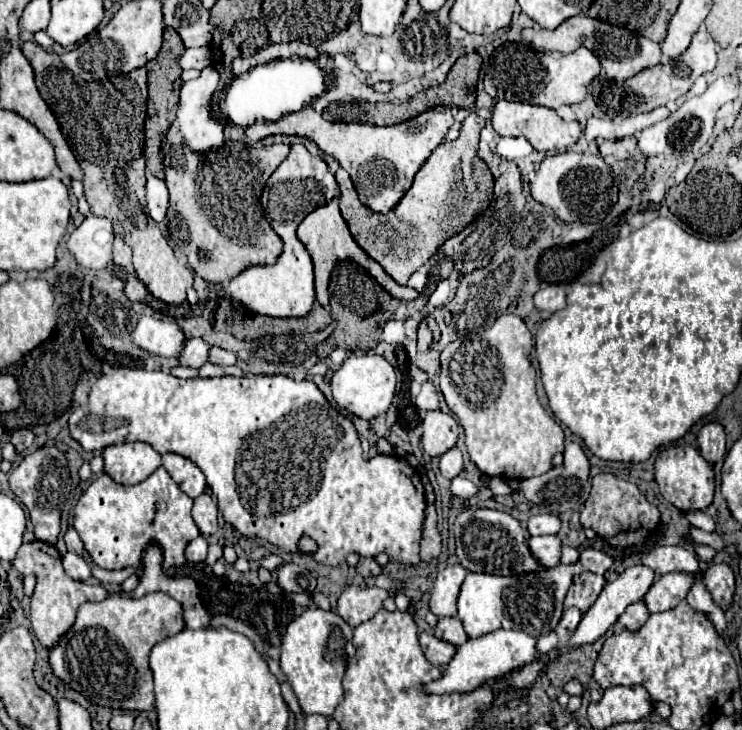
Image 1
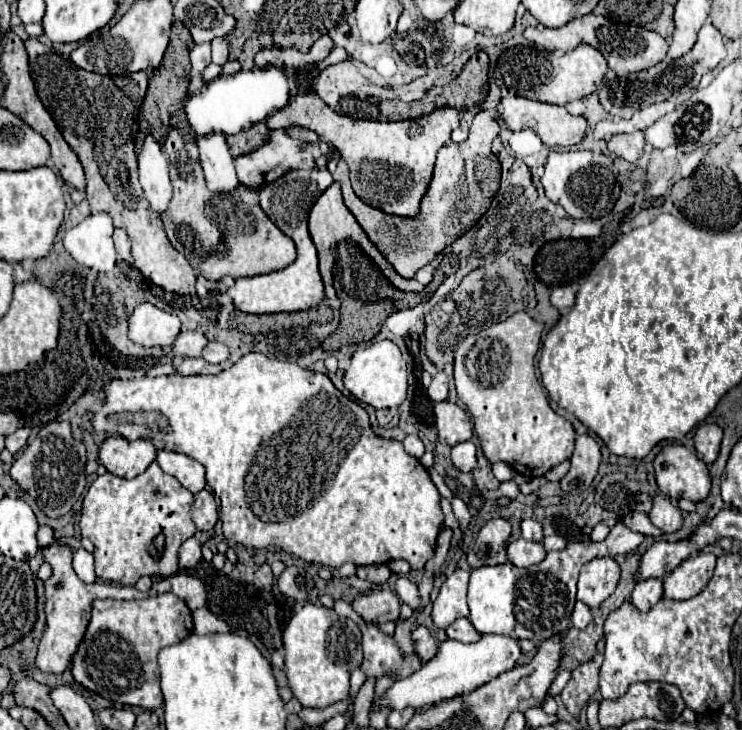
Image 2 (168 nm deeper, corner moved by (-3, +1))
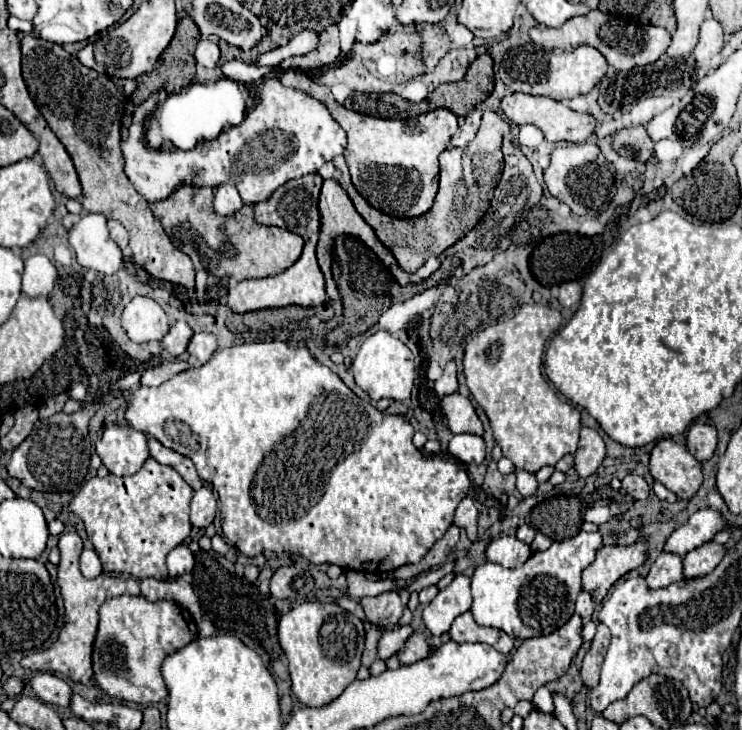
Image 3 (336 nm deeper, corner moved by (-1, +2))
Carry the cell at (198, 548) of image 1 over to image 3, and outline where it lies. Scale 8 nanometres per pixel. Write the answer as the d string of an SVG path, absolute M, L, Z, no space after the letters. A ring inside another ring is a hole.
M177 545L169 555L167 555L167 569L171 577L181 577L185 573L191 573L195 565L193 553L187 545Z

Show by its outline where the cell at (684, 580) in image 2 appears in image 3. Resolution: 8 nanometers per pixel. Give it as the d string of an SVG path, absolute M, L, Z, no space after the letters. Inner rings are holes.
M709 541L693 551L689 551L683 557L683 577L689 579L699 579L709 575L723 559L725 555L725 547L717 545L715 541Z

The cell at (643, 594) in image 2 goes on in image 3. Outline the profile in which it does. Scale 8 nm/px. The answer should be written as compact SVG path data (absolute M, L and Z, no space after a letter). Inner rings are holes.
M661 553L657 561L651 565L649 575L645 577L649 589L661 589L669 587L671 583L677 583L683 579L683 559L679 555Z

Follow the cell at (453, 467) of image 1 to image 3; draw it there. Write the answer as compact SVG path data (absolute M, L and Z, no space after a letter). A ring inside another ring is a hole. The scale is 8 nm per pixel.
M469 433L453 435L449 441L449 453L463 465L479 465L485 459L485 441L483 437Z

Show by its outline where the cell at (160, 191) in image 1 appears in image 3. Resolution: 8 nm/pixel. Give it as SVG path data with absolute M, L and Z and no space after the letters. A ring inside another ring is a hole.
M271 77L259 85L255 107L245 115L243 123L223 131L211 141L199 141L195 149L153 149L145 139L145 117L149 117L157 103L159 93L151 95L133 113L129 139L121 141L125 155L125 173L135 185L137 193L149 203L169 197L179 183L209 185L231 183L239 189L245 203L253 205L265 201L279 185L289 179L317 173L319 167L343 153L347 139L339 123L329 115L327 107L301 91L283 87L279 79Z

